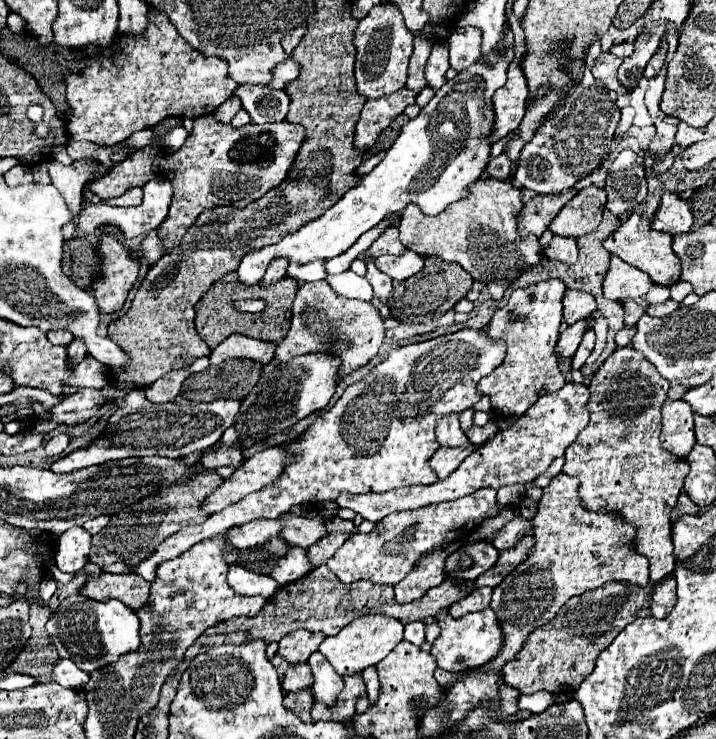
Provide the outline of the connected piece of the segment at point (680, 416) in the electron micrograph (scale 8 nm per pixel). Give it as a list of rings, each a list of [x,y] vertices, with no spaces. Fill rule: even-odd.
[[[668,399],[662,405],[662,435],[660,445],[676,457],[688,457],[696,443],[692,409],[682,399]]]

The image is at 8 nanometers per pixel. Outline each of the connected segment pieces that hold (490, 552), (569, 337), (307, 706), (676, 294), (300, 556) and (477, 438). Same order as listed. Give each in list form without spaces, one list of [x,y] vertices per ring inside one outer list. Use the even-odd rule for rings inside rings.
[[[476,541],[470,545],[464,545],[462,549],[454,551],[446,559],[446,575],[456,577],[456,579],[478,579],[484,571],[494,567],[498,559],[498,551],[490,541]]]
[[[582,319],[574,325],[568,325],[566,331],[562,331],[556,347],[554,347],[554,353],[558,359],[566,359],[566,357],[574,357],[580,341],[582,341],[582,333],[588,329],[590,325],[590,319]]]
[[[302,691],[302,693],[288,693],[284,697],[284,705],[286,709],[294,711],[304,723],[312,723],[312,703],[314,703],[314,697],[312,697],[312,691]]]
[[[678,281],[676,285],[670,287],[670,297],[672,297],[674,301],[678,301],[678,303],[682,303],[682,299],[684,299],[688,293],[692,293],[692,285],[688,285],[688,281]]]
[[[294,545],[278,559],[278,565],[274,567],[271,576],[280,587],[283,587],[304,577],[309,571],[307,550]]]
[[[490,421],[490,423],[484,425],[484,427],[472,425],[472,427],[466,431],[466,437],[470,439],[470,443],[482,445],[482,443],[486,443],[488,439],[492,439],[496,433],[498,433],[498,425],[496,425],[496,421]]]

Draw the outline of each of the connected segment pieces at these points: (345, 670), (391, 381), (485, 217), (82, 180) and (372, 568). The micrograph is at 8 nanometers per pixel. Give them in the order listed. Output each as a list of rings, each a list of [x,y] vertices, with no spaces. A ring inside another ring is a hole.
[[[376,613],[370,617],[358,617],[346,629],[342,629],[338,635],[326,637],[320,643],[318,651],[322,655],[326,655],[326,659],[334,665],[334,669],[340,675],[358,675],[366,667],[372,667],[380,659],[384,659],[402,641],[402,633],[404,633],[404,625],[398,619]]]
[[[460,329],[438,339],[394,347],[388,359],[370,369],[366,377],[352,383],[330,411],[322,413],[290,443],[292,461],[284,467],[278,481],[210,515],[204,523],[186,525],[178,533],[166,537],[146,561],[138,565],[112,563],[104,565],[104,571],[136,573],[152,581],[162,561],[182,555],[204,537],[212,537],[212,531],[224,533],[234,525],[258,517],[274,519],[290,511],[296,503],[310,503],[316,507],[324,501],[334,501],[342,491],[384,493],[408,485],[436,483],[438,477],[428,461],[440,447],[436,435],[432,435],[438,417],[474,407],[482,397],[478,391],[480,379],[494,371],[504,361],[504,355],[506,343],[492,341],[484,329]]]
[[[482,177],[470,185],[466,197],[448,205],[446,211],[436,217],[424,215],[418,205],[408,205],[398,225],[402,227],[400,241],[406,249],[422,257],[438,255],[444,261],[460,263],[474,279],[488,287],[494,301],[500,301],[508,285],[542,257],[538,239],[534,235],[520,237],[516,231],[516,215],[522,207],[520,189],[510,181]]]
[[[80,159],[72,165],[52,163],[50,165],[50,179],[52,185],[64,195],[70,211],[78,215],[84,207],[84,185],[86,185],[86,173],[90,173],[90,167],[94,167],[94,159]]]
[[[478,489],[472,495],[460,497],[456,501],[444,501],[428,507],[420,507],[414,511],[398,511],[384,521],[375,523],[363,520],[354,533],[336,553],[328,559],[330,571],[336,573],[336,577],[342,583],[354,583],[360,579],[376,581],[376,583],[390,583],[396,585],[414,565],[418,563],[418,557],[422,553],[428,553],[436,543],[448,541],[448,539],[460,539],[466,533],[470,533],[474,527],[478,527],[486,517],[492,517],[498,513],[496,509],[496,491],[494,489]],[[373,530],[372,533],[369,533]],[[368,533],[368,535],[362,535]]]

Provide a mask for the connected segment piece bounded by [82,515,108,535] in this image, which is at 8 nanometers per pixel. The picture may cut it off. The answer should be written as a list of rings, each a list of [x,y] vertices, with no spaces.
[[[102,515],[102,517],[94,517],[94,519],[86,521],[82,527],[84,527],[90,535],[94,535],[94,533],[98,533],[102,527],[106,527],[106,523],[108,523],[108,517]]]

